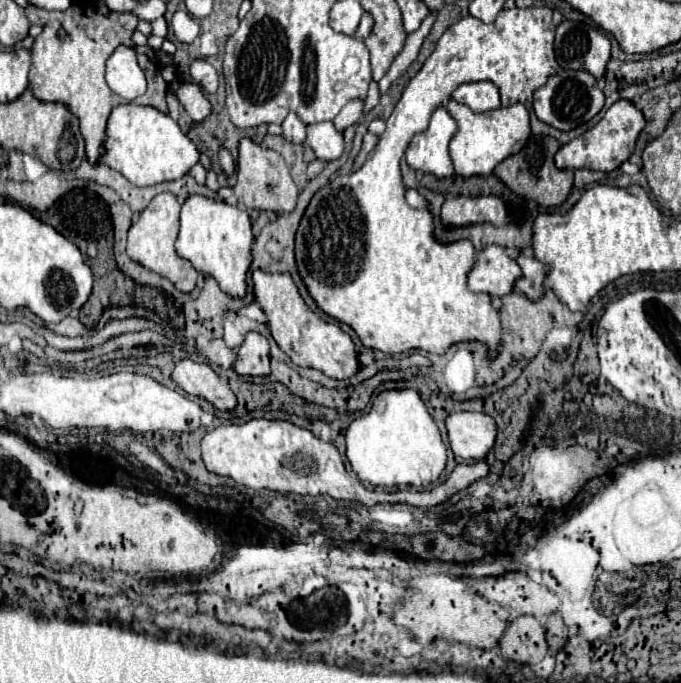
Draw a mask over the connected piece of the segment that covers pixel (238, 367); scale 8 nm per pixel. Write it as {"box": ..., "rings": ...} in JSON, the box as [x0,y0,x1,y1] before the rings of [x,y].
{"box":[232,332,270,376],"rings":[[[248,332],[238,348],[236,362],[232,366],[242,376],[266,376],[270,374],[270,350],[268,340],[258,332]]]}

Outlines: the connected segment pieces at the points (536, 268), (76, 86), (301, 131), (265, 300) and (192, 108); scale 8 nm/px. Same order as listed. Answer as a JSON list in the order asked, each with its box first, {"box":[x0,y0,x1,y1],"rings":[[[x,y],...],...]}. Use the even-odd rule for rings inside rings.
[{"box":[516,254,548,300],"rings":[[[518,254],[516,262],[522,268],[522,276],[516,280],[516,290],[524,292],[530,300],[538,300],[542,296],[542,280],[548,272],[548,266],[526,254]]]},{"box":[26,2,138,162],"rings":[[[84,2],[84,6],[76,6],[72,4],[66,12],[50,12],[50,10],[42,10],[38,6],[26,6],[26,16],[32,24],[40,24],[42,26],[42,34],[34,40],[32,46],[32,66],[30,66],[30,86],[34,88],[34,96],[38,96],[40,100],[46,102],[64,102],[68,104],[68,108],[80,118],[80,132],[86,140],[86,156],[90,162],[98,162],[100,154],[102,154],[102,142],[106,140],[106,120],[110,110],[114,108],[114,104],[118,104],[114,100],[114,92],[108,88],[108,84],[104,82],[104,62],[110,56],[110,52],[114,52],[114,48],[118,48],[118,44],[132,44],[130,34],[134,32],[134,28],[138,26],[138,16],[134,12],[114,12],[110,10],[108,14],[102,14],[96,10],[94,2]],[[64,30],[64,36],[60,36],[58,32]]]},{"box":[282,112,306,142],"rings":[[[290,112],[286,116],[286,120],[282,122],[282,130],[284,130],[284,136],[290,140],[290,142],[304,142],[306,138],[306,126],[304,122],[298,118],[296,112]]]},{"box":[252,270,358,378],"rings":[[[252,270],[252,282],[254,282],[254,296],[256,302],[262,306],[268,328],[272,332],[272,338],[280,346],[282,352],[290,356],[290,360],[296,366],[302,368],[316,368],[322,370],[330,378],[350,378],[358,370],[358,356],[354,350],[352,338],[340,330],[338,324],[324,322],[320,316],[316,316],[300,298],[296,284],[288,274],[268,274],[262,270]]]},{"box":[178,82,212,122],"rings":[[[186,82],[186,84],[180,84],[178,88],[178,100],[182,102],[182,106],[186,108],[188,116],[194,120],[194,122],[202,122],[206,116],[210,116],[212,112],[212,104],[210,100],[206,98],[206,94],[202,92],[202,88],[194,82]]]}]

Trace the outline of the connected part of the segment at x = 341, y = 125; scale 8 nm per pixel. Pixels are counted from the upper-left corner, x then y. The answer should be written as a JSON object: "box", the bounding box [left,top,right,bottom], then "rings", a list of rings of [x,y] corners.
{"box":[334,98,364,130],"rings":[[[362,98],[350,100],[350,102],[342,108],[342,112],[338,114],[338,118],[334,120],[336,128],[338,128],[338,130],[344,130],[344,128],[348,128],[350,124],[356,124],[356,122],[362,118],[362,112],[364,112],[364,100],[362,100]]]}

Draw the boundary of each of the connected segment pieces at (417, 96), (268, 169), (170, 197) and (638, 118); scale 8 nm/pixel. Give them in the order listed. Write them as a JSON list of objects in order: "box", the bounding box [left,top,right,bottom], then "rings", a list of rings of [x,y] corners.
[{"box":[296,8,559,356],"rings":[[[512,8],[500,10],[496,22],[490,26],[474,16],[466,16],[450,26],[438,40],[422,70],[408,82],[392,116],[386,120],[386,132],[368,154],[364,166],[348,176],[336,176],[328,186],[320,188],[306,206],[296,232],[298,274],[318,308],[352,326],[366,348],[374,348],[384,354],[400,354],[412,348],[426,350],[430,354],[444,354],[452,344],[480,340],[490,346],[490,356],[496,356],[500,348],[498,312],[492,308],[488,294],[474,294],[466,288],[466,274],[474,266],[472,242],[458,240],[444,244],[434,236],[432,212],[410,208],[404,198],[406,186],[400,174],[400,160],[412,136],[428,128],[434,108],[448,102],[454,88],[464,82],[494,82],[502,92],[502,106],[516,102],[526,104],[532,100],[532,92],[546,84],[548,76],[556,74],[559,69],[554,56],[552,10],[550,14],[546,10],[550,8]]]},{"box":[234,138,298,212],"rings":[[[242,138],[238,144],[238,168],[236,168],[236,186],[234,196],[238,204],[256,210],[270,210],[270,212],[292,212],[296,208],[298,188],[290,176],[288,164],[276,150],[264,148],[256,144],[252,138]]]},{"box":[128,192,198,292],"rings":[[[162,192],[150,200],[150,204],[138,214],[128,230],[128,256],[142,266],[166,276],[178,290],[190,292],[196,286],[198,272],[196,268],[176,254],[174,242],[178,236],[178,216],[180,216],[180,202],[172,192]]]},{"box":[556,100,646,172],"rings":[[[618,100],[606,110],[604,118],[596,126],[592,126],[590,130],[586,130],[582,136],[574,138],[572,142],[560,146],[560,150],[556,154],[556,166],[570,168],[570,170],[590,168],[590,170],[612,172],[614,168],[618,168],[622,162],[626,162],[630,158],[630,154],[634,152],[636,138],[642,132],[644,124],[646,124],[646,120],[644,120],[642,112],[630,100]]]}]

